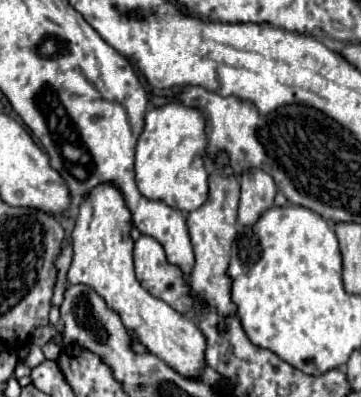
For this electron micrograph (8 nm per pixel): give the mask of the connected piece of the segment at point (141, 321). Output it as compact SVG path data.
M100 183L90 189L80 203L80 213L72 233L74 261L68 269L68 283L86 283L122 317L128 331L168 367L186 379L196 379L206 369L206 337L182 313L174 311L162 299L152 297L136 279L132 265L132 215L114 183Z

